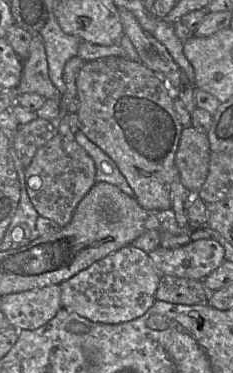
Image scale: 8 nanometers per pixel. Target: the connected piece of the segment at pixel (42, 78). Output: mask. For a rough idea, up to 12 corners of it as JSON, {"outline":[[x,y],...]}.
{"outline":[[31,33],[16,94],[62,101],[40,33]]}

